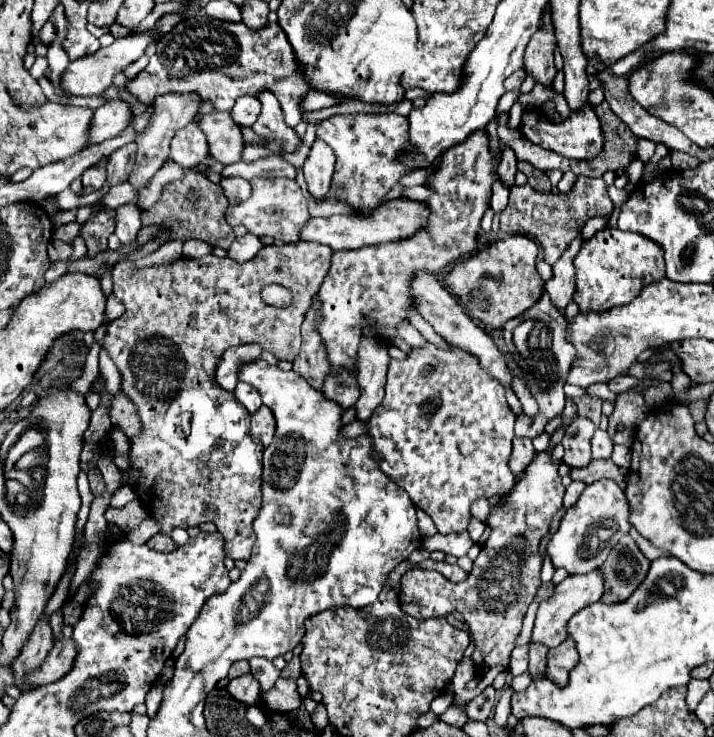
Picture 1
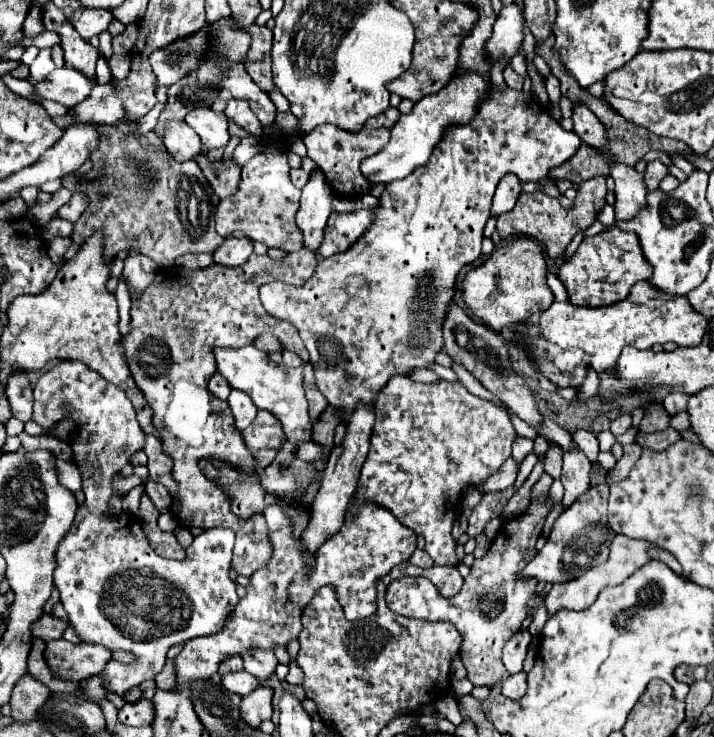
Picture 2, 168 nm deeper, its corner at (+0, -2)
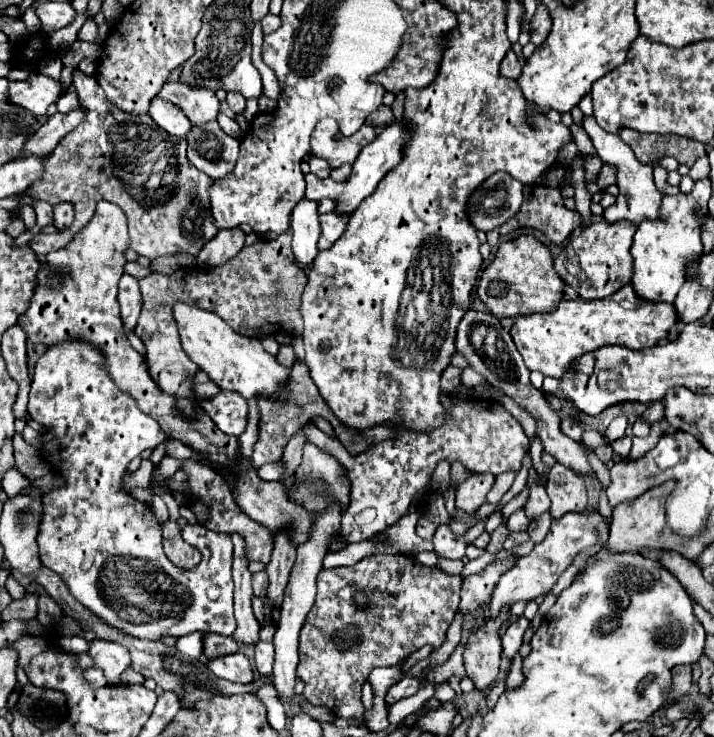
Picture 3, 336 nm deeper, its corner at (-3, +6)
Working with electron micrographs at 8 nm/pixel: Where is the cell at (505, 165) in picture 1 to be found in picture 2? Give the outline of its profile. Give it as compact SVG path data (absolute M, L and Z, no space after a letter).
M505 175L497 185L491 215L499 217L501 213L511 211L515 207L515 201L517 201L519 193L521 193L521 181L517 179L517 175Z

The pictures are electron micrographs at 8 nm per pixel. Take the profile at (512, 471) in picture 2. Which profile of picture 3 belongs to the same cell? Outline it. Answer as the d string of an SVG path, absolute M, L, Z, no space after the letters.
M480 473L458 483L456 485L456 509L464 513L474 513L486 501L486 493L494 485L494 479L496 477L490 473Z

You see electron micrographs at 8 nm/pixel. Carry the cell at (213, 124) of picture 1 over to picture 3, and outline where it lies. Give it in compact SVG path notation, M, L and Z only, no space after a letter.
M168 81L158 95L180 107L192 125L214 121L220 113L220 103L214 91L208 87L192 87L180 81Z

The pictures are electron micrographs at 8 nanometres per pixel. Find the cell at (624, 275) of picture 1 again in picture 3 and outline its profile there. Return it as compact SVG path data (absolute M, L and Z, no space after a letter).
M628 221L618 223L590 223L578 235L572 235L564 245L562 253L554 261L556 273L562 281L578 291L582 299L604 299L624 285L630 283L632 275L632 255L630 245L634 237L636 225Z

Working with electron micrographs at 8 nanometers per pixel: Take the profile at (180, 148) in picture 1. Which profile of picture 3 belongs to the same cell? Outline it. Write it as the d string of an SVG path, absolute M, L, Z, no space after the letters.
M154 97L154 99L152 99L148 115L154 119L154 123L156 123L158 127L162 127L164 131L168 131L170 135L180 137L180 139L186 137L186 133L188 133L190 127L192 127L192 123L186 119L186 115L184 115L178 107L166 103L166 101L160 99L160 97Z

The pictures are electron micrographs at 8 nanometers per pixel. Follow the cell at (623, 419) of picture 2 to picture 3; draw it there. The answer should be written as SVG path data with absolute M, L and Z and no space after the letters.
M624 415L616 417L616 419L608 425L608 429L604 431L604 439L606 439L608 443L612 443L612 441L616 441L616 439L622 439L622 437L624 437L624 431L626 431L626 425L628 425L628 419L626 419Z

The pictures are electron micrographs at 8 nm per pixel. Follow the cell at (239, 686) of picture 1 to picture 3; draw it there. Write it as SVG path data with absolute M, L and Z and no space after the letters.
M238 651L234 655L226 655L226 657L212 659L212 661L208 661L206 667L214 675L218 675L220 679L226 679L226 681L252 683L252 679L254 679L252 669L250 669L250 663L248 663L248 657L242 651Z

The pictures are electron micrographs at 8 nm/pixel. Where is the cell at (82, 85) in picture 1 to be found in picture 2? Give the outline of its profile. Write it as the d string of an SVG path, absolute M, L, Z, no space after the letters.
M59 67L53 69L45 81L35 85L35 101L39 99L53 99L67 109L79 105L91 93L97 81L93 77L83 75L83 71L75 67Z

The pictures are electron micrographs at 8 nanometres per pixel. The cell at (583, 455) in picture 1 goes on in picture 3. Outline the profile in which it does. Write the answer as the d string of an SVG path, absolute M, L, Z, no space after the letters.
M556 463L550 469L546 493L552 499L552 519L560 519L566 513L580 513L586 509L586 487L584 477Z

